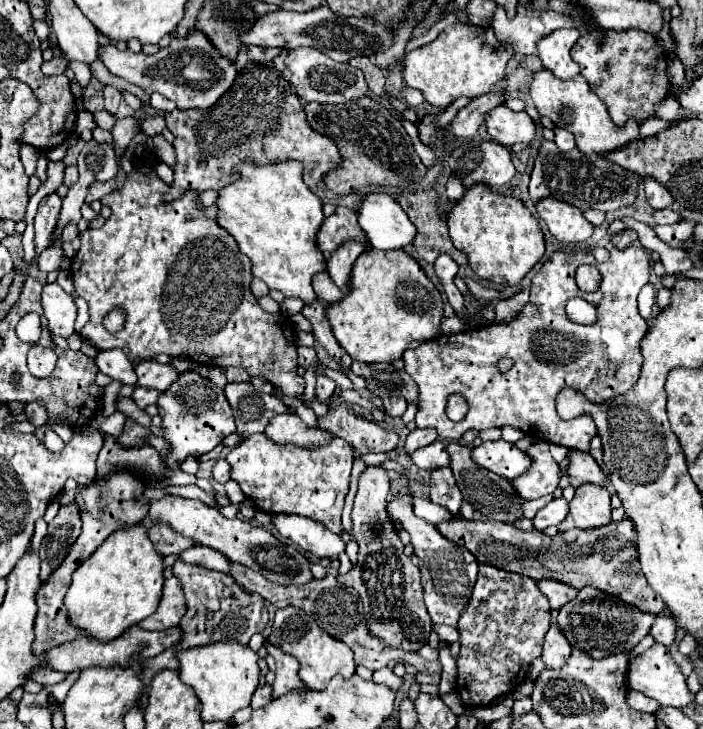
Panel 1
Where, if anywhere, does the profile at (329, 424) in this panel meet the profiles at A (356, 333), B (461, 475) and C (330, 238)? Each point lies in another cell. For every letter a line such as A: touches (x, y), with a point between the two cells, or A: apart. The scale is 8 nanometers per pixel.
A: apart
B: apart
C: apart

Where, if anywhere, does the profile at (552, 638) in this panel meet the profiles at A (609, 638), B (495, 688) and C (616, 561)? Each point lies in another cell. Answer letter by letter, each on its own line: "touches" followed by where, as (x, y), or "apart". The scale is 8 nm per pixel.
A: touches (563, 634)
B: touches (544, 637)
C: apart

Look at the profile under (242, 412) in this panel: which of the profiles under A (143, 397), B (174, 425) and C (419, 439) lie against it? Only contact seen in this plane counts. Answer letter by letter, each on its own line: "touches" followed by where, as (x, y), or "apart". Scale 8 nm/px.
A: apart
B: touches (232, 414)
C: apart

